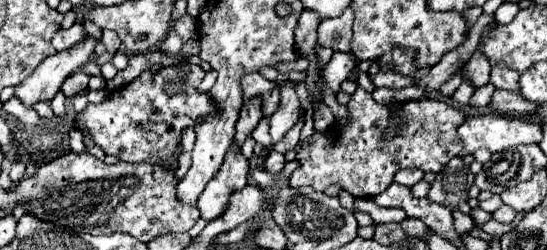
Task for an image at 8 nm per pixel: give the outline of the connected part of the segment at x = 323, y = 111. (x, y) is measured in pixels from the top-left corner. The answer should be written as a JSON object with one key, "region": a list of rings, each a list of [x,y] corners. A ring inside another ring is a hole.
{"region":[[[320,103],[313,114],[314,129],[316,131],[327,131],[335,124],[335,117],[327,105]]]}

